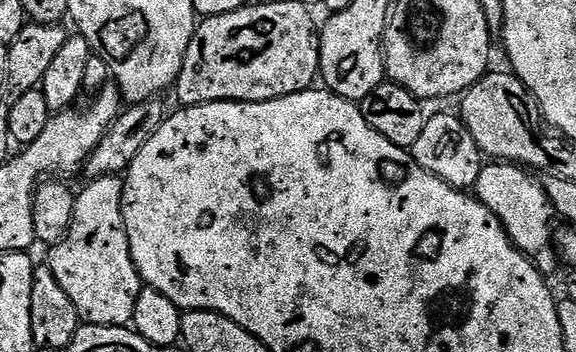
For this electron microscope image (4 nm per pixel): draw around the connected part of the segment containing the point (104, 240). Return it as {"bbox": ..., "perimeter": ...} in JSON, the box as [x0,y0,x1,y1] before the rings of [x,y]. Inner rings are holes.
{"bbox":[47,177,143,327],"perimeter":[[[120,177],[95,178],[84,183],[81,194],[75,197],[75,212],[71,216],[68,232],[48,251],[47,264],[51,272],[55,272],[55,280],[67,292],[71,304],[79,312],[82,323],[91,326],[124,326],[128,327],[133,320],[135,300],[139,300],[139,292],[143,283],[135,264],[131,260],[131,248],[127,240],[127,228],[123,224],[123,188],[124,181]]]}

